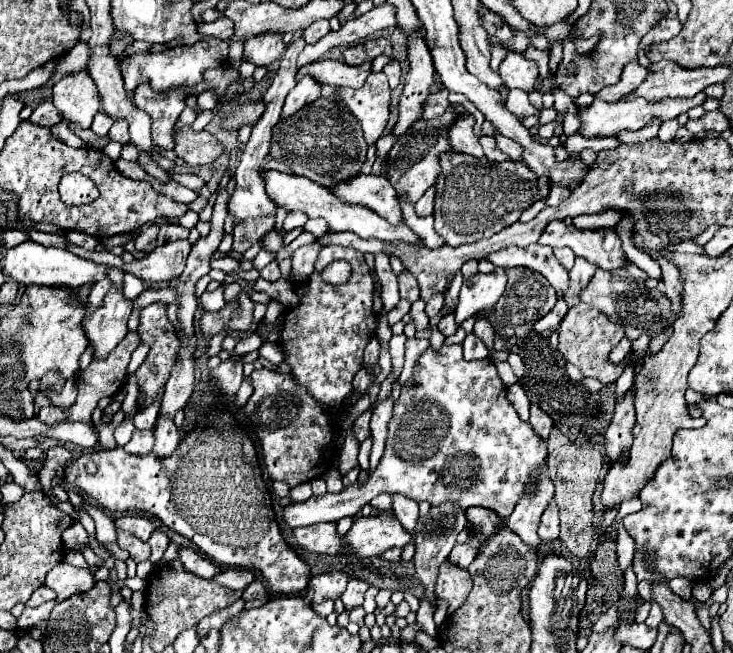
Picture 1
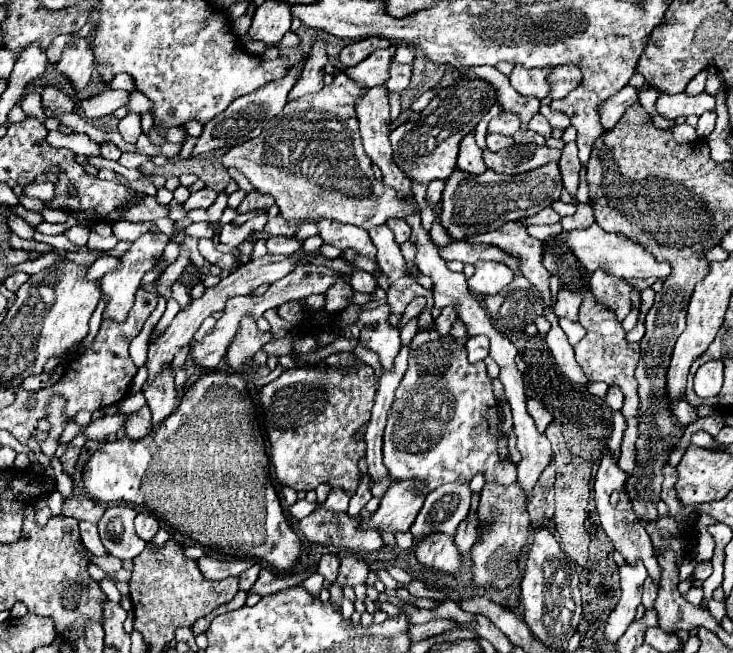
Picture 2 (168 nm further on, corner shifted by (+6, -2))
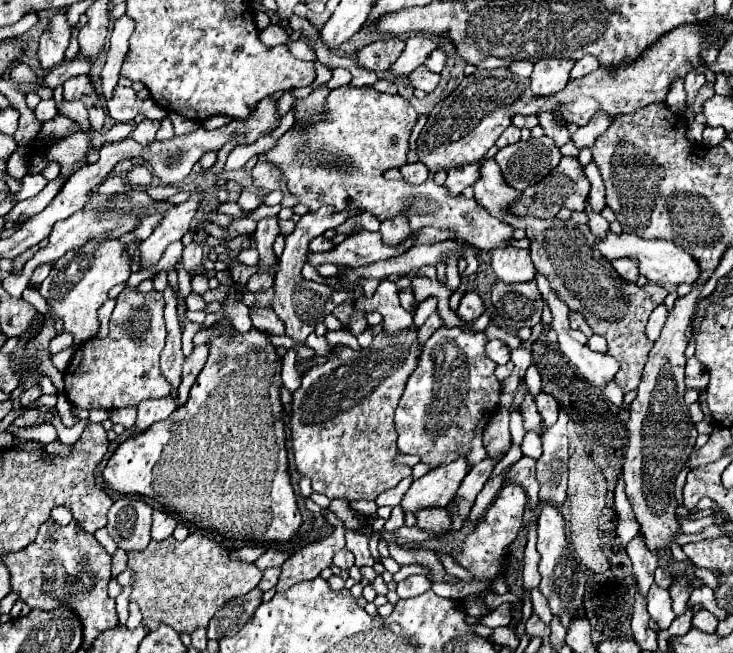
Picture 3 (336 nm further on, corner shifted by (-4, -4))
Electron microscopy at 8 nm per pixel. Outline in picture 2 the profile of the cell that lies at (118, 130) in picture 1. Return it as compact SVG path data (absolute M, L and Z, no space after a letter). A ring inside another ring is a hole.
M128 114L126 118L122 118L118 122L118 132L126 142L134 144L136 138L142 134L142 130L140 130L140 114Z

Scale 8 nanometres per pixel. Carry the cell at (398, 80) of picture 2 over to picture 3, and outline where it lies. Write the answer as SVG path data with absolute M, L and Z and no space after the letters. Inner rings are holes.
M422 66L410 74L410 80L412 80L414 88L420 88L424 92L432 92L436 88L436 84L440 82L440 74L434 74L426 66Z

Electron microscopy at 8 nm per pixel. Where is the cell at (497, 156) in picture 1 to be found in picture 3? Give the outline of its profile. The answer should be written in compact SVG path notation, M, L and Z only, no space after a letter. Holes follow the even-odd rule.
M548 136L532 138L528 142L510 144L494 156L494 160L502 168L504 180L518 190L524 190L532 184L538 184L550 170L554 170L560 162L562 154L554 146L554 140Z

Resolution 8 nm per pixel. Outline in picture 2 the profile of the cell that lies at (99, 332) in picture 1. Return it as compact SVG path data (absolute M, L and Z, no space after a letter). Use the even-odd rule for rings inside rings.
M146 232L144 236L140 236L136 242L132 242L132 248L122 256L122 262L124 262L124 266L120 268L120 270L116 270L116 272L112 272L112 274L106 274L98 284L100 284L100 292L102 292L102 298L106 300L106 308L104 308L104 312L102 312L102 320L110 320L110 322L116 322L116 324L120 324L120 322L124 322L126 320L126 316L128 316L128 312L130 312L130 308L132 308L132 304L134 304L134 294L136 294L136 290L138 290L138 286L140 286L140 280L142 280L142 276L148 272L148 270L152 270L152 262L156 260L156 258L160 258L160 254L164 252L164 246L168 244L168 236L166 234L158 234L158 236L152 236L150 232Z

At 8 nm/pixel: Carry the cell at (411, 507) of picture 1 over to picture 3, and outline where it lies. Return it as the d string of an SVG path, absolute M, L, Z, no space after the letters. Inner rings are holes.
M434 312L434 314L424 322L424 326L418 330L418 342L424 344L440 326L442 326L442 318L440 318L438 312Z

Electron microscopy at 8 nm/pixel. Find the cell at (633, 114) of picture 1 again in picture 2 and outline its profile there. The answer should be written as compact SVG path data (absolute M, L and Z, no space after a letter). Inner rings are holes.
M686 92L680 94L660 94L656 102L656 110L666 120L678 120L682 116L702 116L706 110L714 108L714 96L702 92L696 96L688 96Z

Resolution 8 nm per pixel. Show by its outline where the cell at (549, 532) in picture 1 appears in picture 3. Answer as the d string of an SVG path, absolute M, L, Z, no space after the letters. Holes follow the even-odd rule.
M560 408L558 420L542 434L544 454L538 460L540 500L562 506L568 488L568 412Z

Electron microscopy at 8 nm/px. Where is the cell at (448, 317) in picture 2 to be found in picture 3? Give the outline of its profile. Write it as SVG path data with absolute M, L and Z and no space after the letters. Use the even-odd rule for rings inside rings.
M466 292L464 298L462 298L462 302L460 302L460 306L458 306L458 310L456 310L456 314L458 314L462 320L470 322L470 320L480 318L480 314L482 314L484 310L486 310L486 308L484 308L484 302L482 302L482 298L478 296L478 292Z

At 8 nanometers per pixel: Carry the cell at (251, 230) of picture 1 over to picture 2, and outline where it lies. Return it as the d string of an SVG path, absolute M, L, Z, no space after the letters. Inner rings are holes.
M252 190L250 194L246 194L246 198L242 200L242 204L238 206L238 216L256 212L256 210L268 210L270 206L274 206L274 198L268 198L266 194L260 194L256 190Z

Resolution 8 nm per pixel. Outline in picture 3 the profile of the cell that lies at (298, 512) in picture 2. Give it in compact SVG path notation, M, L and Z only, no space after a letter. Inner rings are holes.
M329 509L324 510L322 515L334 525L334 531L328 538L304 546L300 552L296 552L290 560L284 562L276 590L288 590L302 580L316 578L324 568L330 566L334 552L344 548L344 525Z

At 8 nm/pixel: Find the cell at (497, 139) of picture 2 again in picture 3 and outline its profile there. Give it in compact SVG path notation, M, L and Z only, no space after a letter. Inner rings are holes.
M510 126L510 128L506 128L506 130L500 134L500 138L496 140L496 146L498 146L498 148L504 148L506 144L516 144L518 140L520 140L520 128Z

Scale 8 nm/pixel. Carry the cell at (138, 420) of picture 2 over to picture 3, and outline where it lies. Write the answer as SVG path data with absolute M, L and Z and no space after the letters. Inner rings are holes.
M160 398L160 400L142 400L138 404L138 420L136 420L136 428L140 430L148 430L154 422L160 422L164 418L168 418L174 410L178 408L178 402L168 398Z

